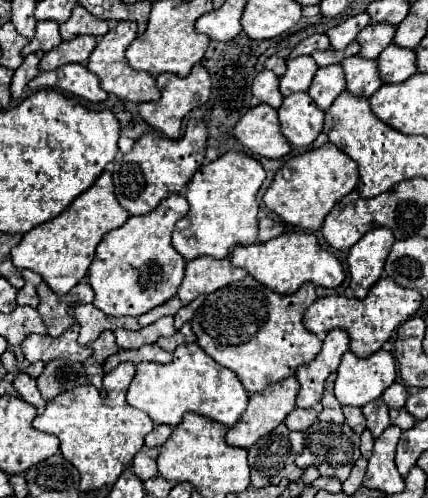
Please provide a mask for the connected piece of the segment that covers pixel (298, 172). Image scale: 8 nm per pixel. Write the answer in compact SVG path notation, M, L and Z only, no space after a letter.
M327 142L321 148L307 150L299 156L287 160L275 174L275 180L267 188L263 200L269 210L281 216L285 222L299 226L303 230L319 230L325 216L335 206L335 202L349 194L359 180L357 162L343 154L335 144Z

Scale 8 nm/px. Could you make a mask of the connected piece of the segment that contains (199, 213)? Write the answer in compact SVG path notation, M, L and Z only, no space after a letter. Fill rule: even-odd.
M227 152L215 162L203 164L187 184L185 198L189 200L189 212L175 224L173 230L173 248L185 258L193 260L199 256L213 256L213 258L227 258L235 246L247 246L257 242L257 192L265 180L263 166L245 152Z

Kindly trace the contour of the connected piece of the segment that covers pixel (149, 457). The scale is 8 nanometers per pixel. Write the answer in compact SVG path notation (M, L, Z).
M143 446L141 452L137 452L135 460L133 460L133 472L145 482L149 478L155 478L157 472L157 456L159 456L159 448L147 448Z

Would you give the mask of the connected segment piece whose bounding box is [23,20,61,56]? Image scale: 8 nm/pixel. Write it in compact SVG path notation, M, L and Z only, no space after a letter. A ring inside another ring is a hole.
M45 20L45 22L37 22L37 34L35 38L23 48L23 56L43 50L49 52L55 46L61 44L61 36L59 36L59 24L53 20Z

